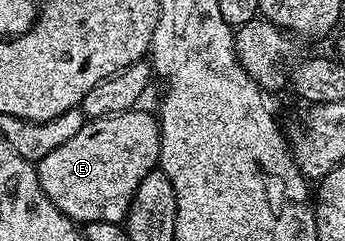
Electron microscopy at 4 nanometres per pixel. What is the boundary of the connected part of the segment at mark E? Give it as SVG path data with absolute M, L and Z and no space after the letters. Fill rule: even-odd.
M134 108L124 111L122 114L103 116L86 121L83 128L79 128L79 132L75 132L75 136L71 136L71 140L59 144L59 148L55 148L55 152L47 152L47 156L43 156L41 161L36 163L37 179L43 188L43 192L51 200L51 204L55 204L55 208L59 208L59 212L63 212L68 218L72 218L74 223L84 224L87 222L119 222L124 223L125 217L129 214L129 209L133 203L133 197L137 194L139 184L143 184L143 176L147 176L151 171L158 169L161 160L161 123L156 113L148 114L142 108Z

